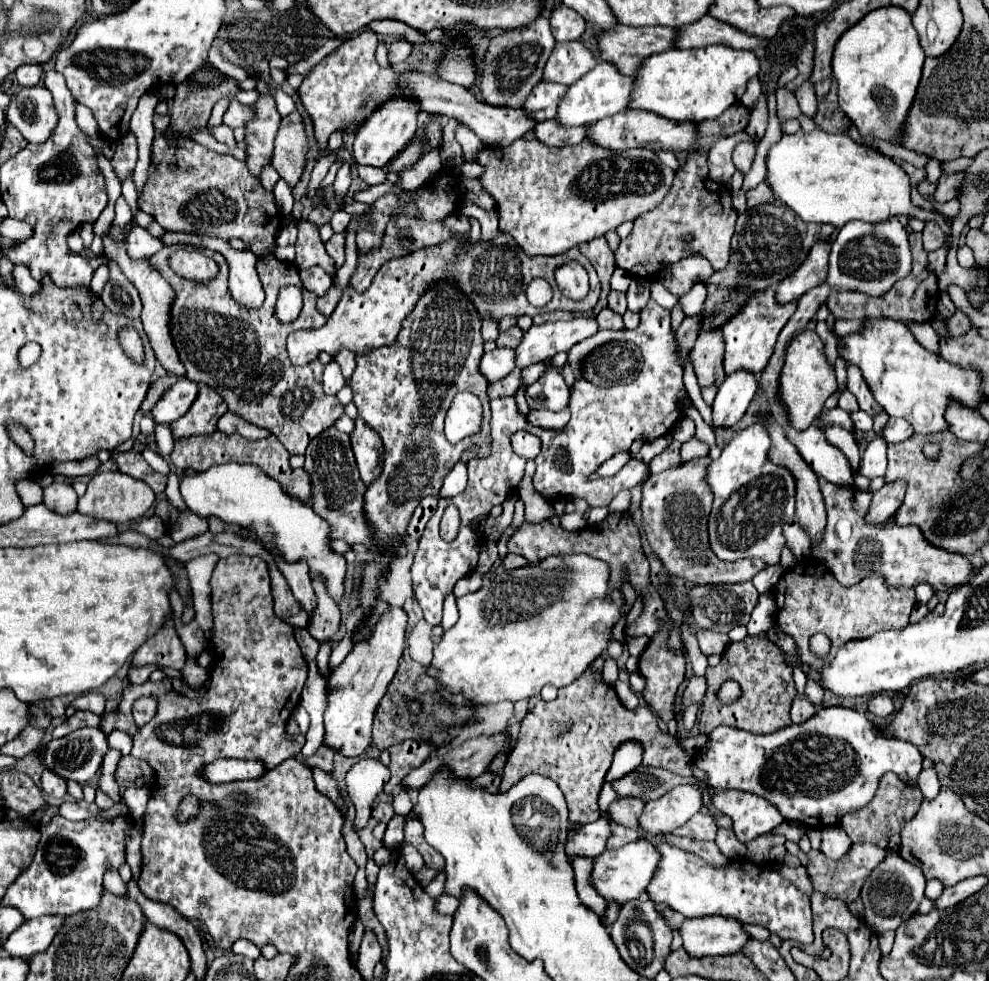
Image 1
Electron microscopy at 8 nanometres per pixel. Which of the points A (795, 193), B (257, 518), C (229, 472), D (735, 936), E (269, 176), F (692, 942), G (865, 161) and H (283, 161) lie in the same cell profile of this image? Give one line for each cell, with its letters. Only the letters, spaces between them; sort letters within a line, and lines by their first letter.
A G
B C
D F
E
H

